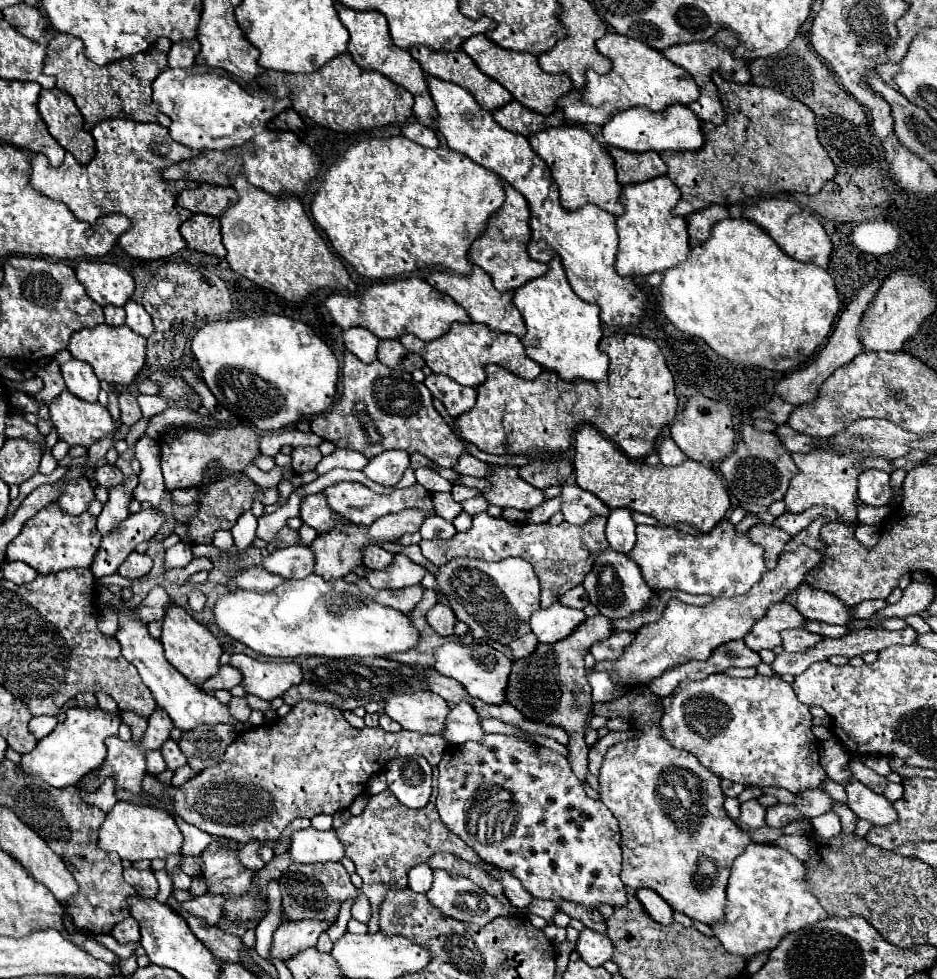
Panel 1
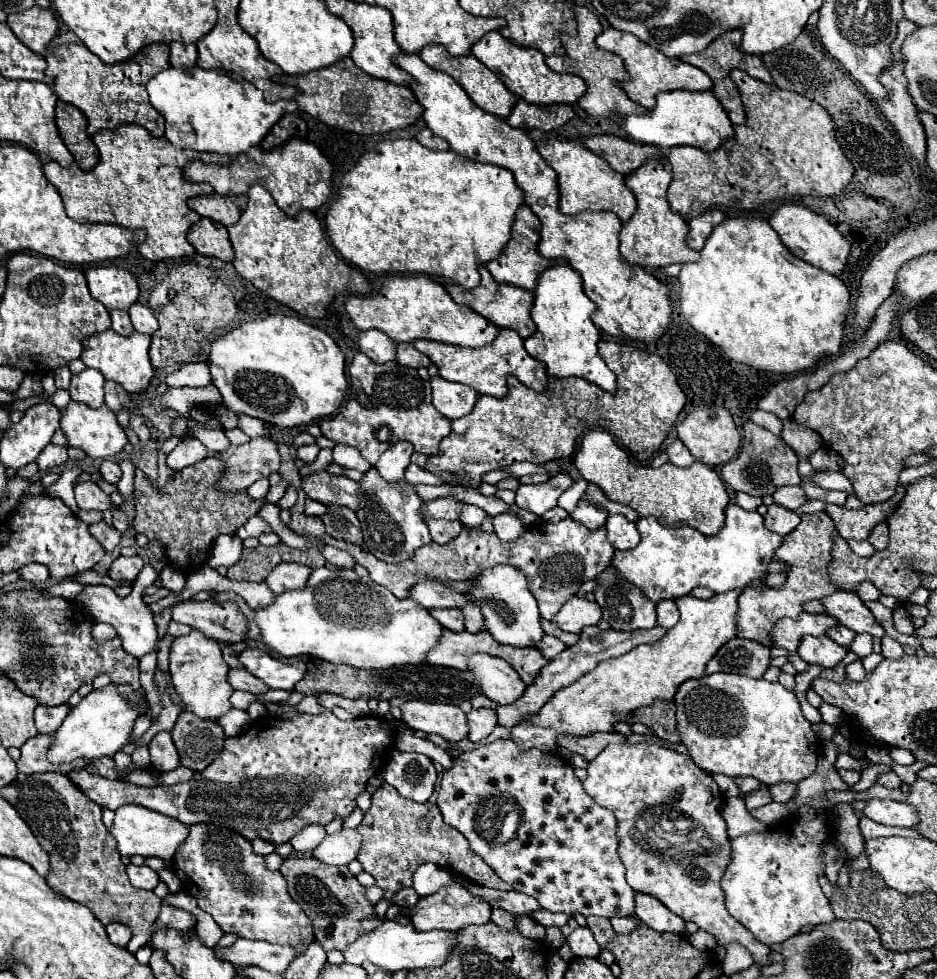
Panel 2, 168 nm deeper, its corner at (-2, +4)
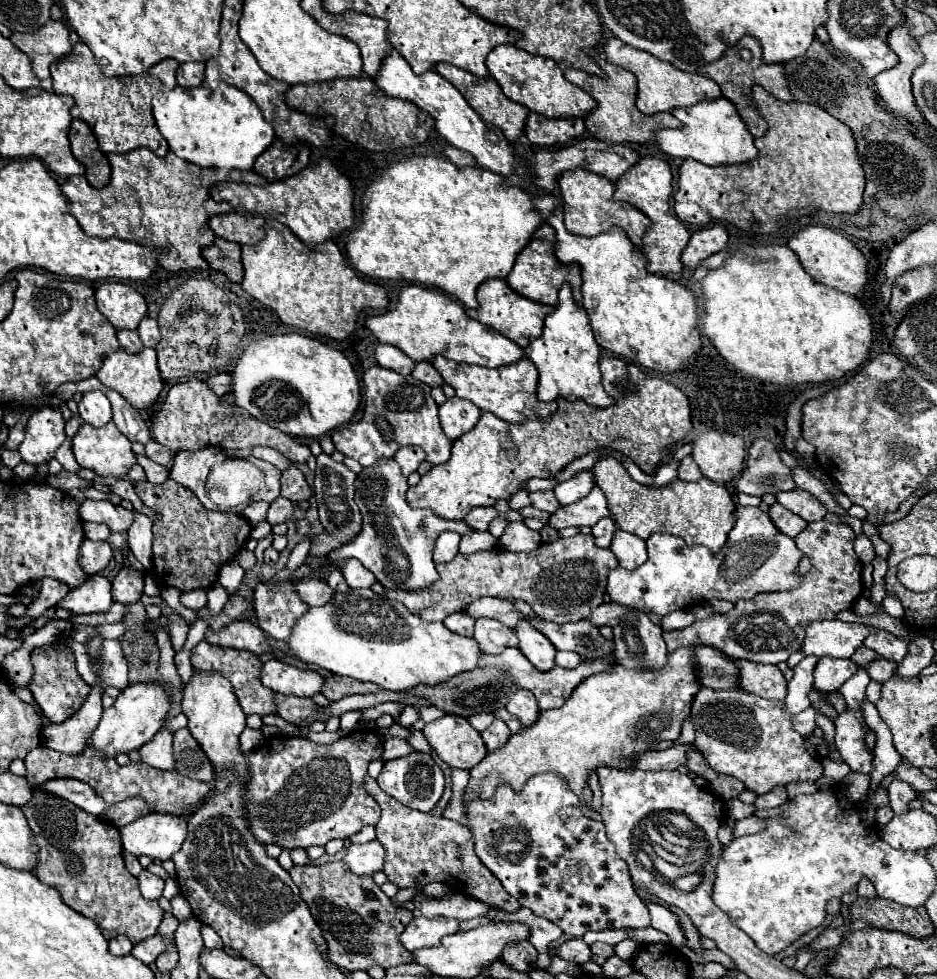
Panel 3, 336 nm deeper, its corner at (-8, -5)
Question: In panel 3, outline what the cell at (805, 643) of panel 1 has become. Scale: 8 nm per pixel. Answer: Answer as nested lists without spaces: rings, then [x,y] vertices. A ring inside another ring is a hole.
[[[820,657],[818,667],[814,671],[814,689],[822,693],[832,693],[842,687],[846,679],[850,679],[858,671],[858,665],[850,659],[826,659]]]

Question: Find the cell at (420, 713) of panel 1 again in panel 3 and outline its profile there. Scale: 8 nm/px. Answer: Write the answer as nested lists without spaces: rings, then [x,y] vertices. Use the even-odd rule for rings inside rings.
[[[446,715],[428,723],[424,727],[424,737],[428,739],[430,747],[434,747],[438,757],[450,767],[470,771],[488,755],[480,733],[458,715]]]

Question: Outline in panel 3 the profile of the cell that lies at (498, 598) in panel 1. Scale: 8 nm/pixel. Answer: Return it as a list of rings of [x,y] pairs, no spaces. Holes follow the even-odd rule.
[[[524,621],[524,625],[516,627],[516,635],[520,639],[520,651],[526,655],[526,659],[538,669],[538,671],[550,671],[556,663],[554,663],[554,655],[556,649],[552,647],[552,643],[540,633],[536,631],[528,621]]]

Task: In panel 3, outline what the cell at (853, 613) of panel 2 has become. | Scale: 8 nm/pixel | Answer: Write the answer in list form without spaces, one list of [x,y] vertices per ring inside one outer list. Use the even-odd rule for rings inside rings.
[[[880,629],[868,635],[868,639],[864,639],[864,647],[876,651],[880,657],[894,663],[900,663],[908,653],[908,643],[904,639],[898,639],[892,633]]]

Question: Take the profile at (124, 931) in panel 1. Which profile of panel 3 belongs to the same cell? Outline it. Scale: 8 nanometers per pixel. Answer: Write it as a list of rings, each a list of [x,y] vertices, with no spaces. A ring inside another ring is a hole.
[[[116,935],[116,937],[110,939],[110,947],[108,947],[108,951],[110,951],[112,955],[116,955],[116,957],[120,957],[120,955],[128,955],[128,953],[132,951],[132,943],[130,943],[130,939],[124,937],[124,935]]]

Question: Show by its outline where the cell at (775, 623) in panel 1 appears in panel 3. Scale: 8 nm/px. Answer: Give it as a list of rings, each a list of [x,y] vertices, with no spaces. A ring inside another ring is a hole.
[[[840,619],[810,623],[802,645],[804,655],[850,659],[852,653],[874,629],[860,623],[844,623]]]

